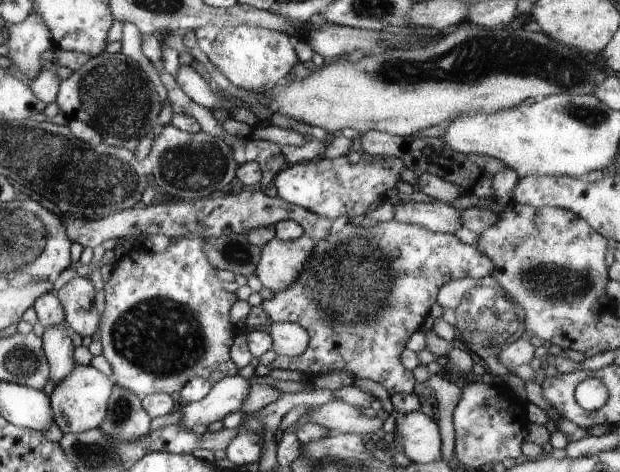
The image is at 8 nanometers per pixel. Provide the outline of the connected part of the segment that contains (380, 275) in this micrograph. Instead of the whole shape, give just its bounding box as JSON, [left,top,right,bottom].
[243,216,496,395]

